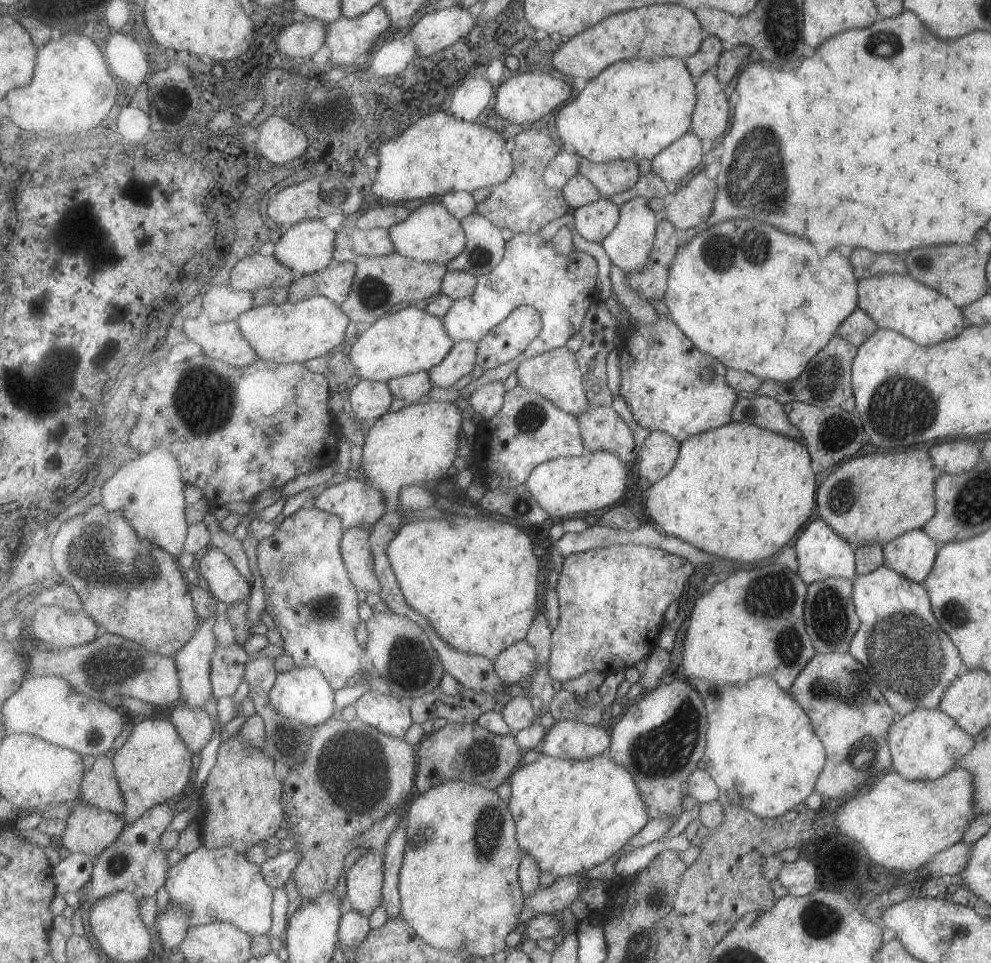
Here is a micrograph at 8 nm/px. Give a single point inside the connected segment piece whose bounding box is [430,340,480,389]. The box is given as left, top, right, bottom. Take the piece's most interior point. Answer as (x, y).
(462, 360)

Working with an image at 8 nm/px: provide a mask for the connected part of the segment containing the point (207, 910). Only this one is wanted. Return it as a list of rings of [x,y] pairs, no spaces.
[[[198,848],[180,864],[173,866],[166,889],[172,896],[171,902],[192,910],[191,927],[232,922],[256,937],[269,935],[272,926],[275,926],[276,889],[268,884],[262,866],[250,862],[246,854],[237,852],[234,848]]]

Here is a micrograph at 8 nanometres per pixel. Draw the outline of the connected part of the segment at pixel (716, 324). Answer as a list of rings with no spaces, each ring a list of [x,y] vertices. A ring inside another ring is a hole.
[[[729,220],[718,223],[710,228],[698,233],[688,244],[679,245],[674,257],[673,265],[667,278],[668,288],[665,294],[665,303],[672,315],[672,320],[676,326],[691,340],[693,346],[700,353],[708,354],[720,361],[727,369],[735,371],[749,372],[758,378],[765,380],[780,381],[787,383],[798,378],[806,368],[810,359],[822,350],[830,339],[838,334],[838,327],[852,314],[859,306],[859,278],[855,275],[850,260],[844,258],[840,252],[834,250],[834,276],[800,276],[800,274],[810,274],[808,272],[808,262],[816,260],[818,254],[814,246],[798,236],[790,236],[778,228],[766,226],[762,222],[754,220]]]

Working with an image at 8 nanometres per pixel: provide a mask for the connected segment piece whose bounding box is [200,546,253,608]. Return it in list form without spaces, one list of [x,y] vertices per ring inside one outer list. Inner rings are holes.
[[[210,546],[202,555],[200,566],[211,592],[228,608],[249,599],[253,584],[244,578],[244,574],[234,566],[226,552]]]

